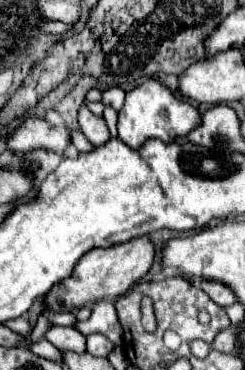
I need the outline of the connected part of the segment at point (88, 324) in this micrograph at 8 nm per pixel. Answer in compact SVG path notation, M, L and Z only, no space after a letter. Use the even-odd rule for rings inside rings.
M98 301L92 305L92 315L88 321L78 323L76 329L84 335L98 332L106 335L116 345L122 345L122 326L114 305L110 301Z

